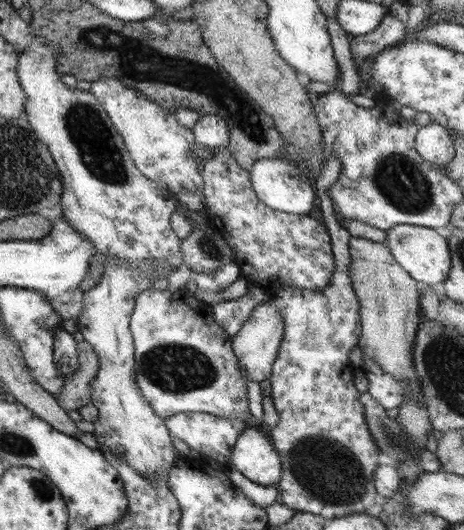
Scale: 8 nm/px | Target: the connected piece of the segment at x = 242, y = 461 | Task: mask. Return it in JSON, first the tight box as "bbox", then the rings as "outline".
{"bbox":[230,424,282,485],"outline":[[[253,424],[235,442],[230,465],[259,485],[276,485],[282,479],[279,452]]]}

